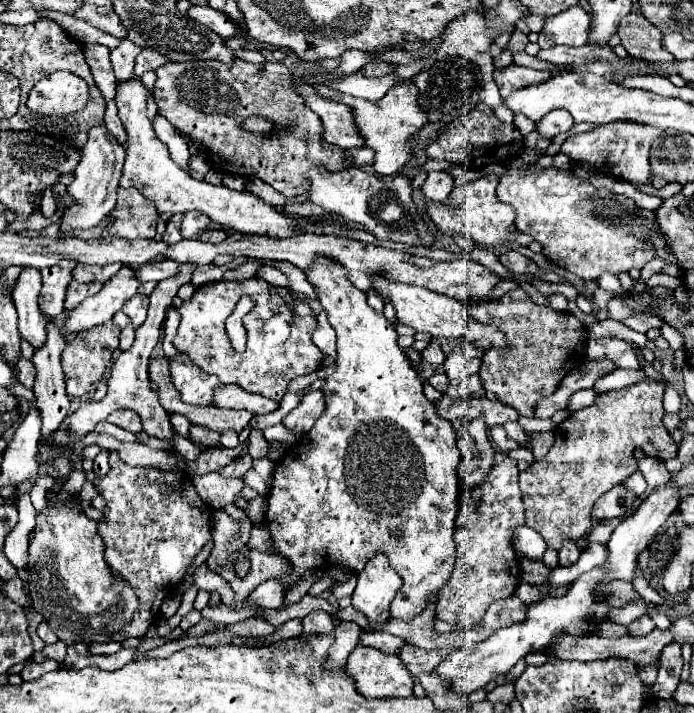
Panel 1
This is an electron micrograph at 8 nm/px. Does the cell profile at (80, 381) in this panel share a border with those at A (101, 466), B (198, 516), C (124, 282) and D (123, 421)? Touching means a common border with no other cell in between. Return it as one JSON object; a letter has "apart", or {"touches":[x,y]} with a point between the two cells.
{"A":"apart","B":"apart","C":{"touches":[94,326]},"D":"apart"}

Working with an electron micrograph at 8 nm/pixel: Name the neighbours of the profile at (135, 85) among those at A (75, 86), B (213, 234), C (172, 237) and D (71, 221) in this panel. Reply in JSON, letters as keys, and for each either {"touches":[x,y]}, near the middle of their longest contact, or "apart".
{"A":"apart","B":{"touches":[222,227]},"C":{"touches":[175,213]},"D":{"touches":[122,168]}}

